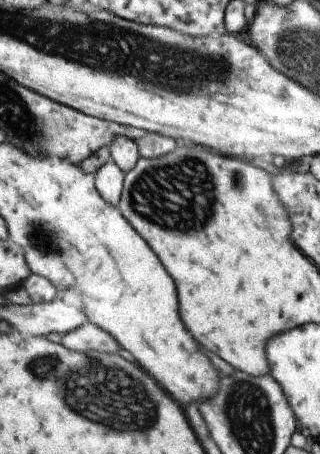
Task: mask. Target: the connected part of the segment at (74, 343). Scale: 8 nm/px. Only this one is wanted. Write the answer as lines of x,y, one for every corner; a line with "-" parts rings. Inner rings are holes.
89,322
83,323
81,327
73,331
64,333
59,343
69,351
79,351
79,353
117,354
117,347
119,347
117,341
107,331

